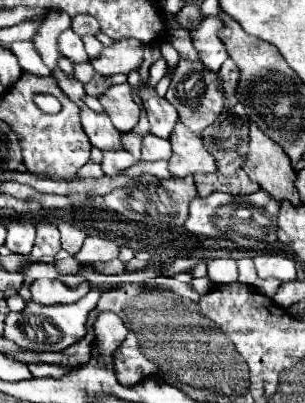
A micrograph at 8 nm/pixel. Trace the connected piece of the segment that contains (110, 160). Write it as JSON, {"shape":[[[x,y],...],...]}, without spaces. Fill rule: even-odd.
{"shape":[[[116,150],[116,152],[110,152],[110,154],[104,154],[102,158],[102,170],[106,176],[118,176],[120,172],[124,172],[126,168],[134,166],[138,160],[126,152],[126,150]]]}

